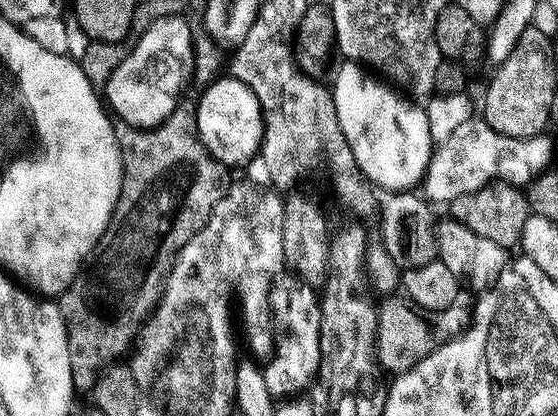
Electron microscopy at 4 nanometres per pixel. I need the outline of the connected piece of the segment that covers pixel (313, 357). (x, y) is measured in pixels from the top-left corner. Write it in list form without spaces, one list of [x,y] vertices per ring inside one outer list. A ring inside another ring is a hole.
[[[294,277],[280,278],[271,290],[271,324],[274,327],[274,354],[262,373],[273,397],[299,397],[314,384],[319,370],[321,313],[316,292]],[[304,390],[304,391],[303,391]]]

